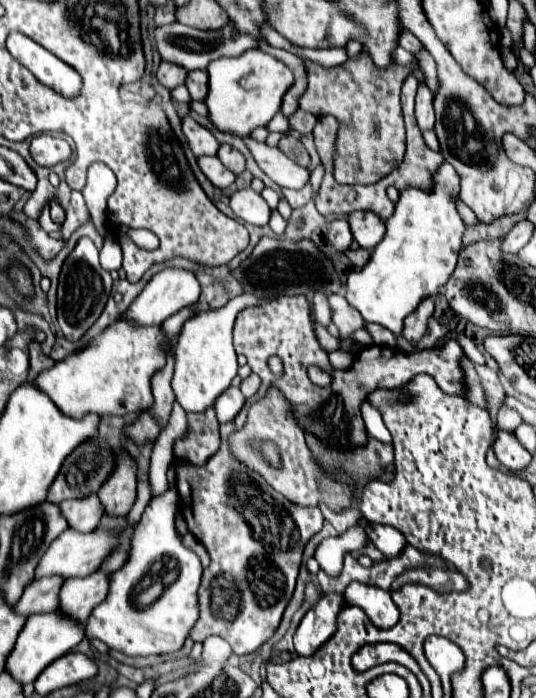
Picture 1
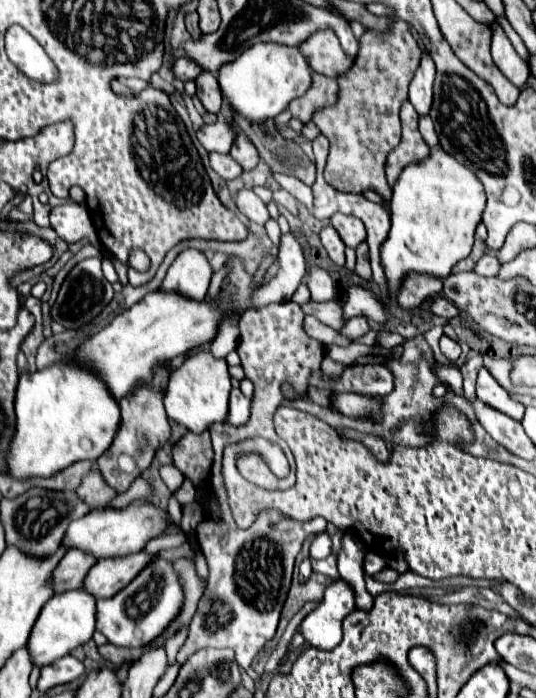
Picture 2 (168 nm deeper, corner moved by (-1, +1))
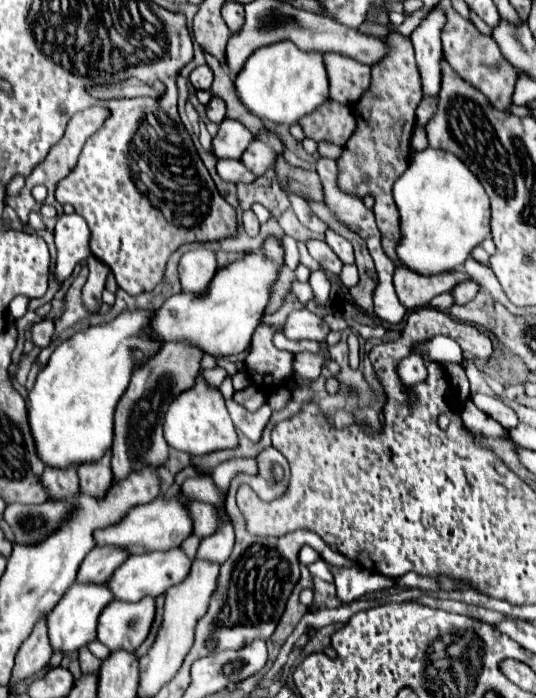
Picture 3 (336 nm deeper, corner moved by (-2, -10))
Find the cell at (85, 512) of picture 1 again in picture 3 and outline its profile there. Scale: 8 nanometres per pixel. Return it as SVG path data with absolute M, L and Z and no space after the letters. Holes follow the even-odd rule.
M108 450L108 456L100 460L100 464L82 464L78 468L78 476L80 476L80 494L102 500L112 484L110 450Z

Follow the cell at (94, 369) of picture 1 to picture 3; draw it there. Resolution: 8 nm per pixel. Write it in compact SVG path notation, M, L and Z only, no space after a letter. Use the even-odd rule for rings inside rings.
M268 238L262 250L250 252L242 260L218 270L204 294L190 296L186 292L180 292L178 294L180 298L170 296L162 304L162 308L154 310L150 318L152 322L148 326L152 336L162 338L162 342L194 344L204 354L210 354L214 358L244 352L250 346L250 338L268 304L270 286L276 280L282 262L284 262L282 244L274 238Z

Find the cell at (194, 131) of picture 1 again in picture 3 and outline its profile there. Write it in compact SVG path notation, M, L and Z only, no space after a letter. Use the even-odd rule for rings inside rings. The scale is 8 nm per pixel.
M224 120L218 134L212 138L212 154L216 158L240 158L254 136L236 120Z

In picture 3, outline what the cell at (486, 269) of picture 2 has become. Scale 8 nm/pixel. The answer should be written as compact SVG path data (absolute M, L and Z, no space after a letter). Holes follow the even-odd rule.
M464 280L464 282L460 282L456 288L454 288L454 302L458 302L458 304L466 304L466 302L470 302L476 294L480 292L480 286L478 286L478 282L476 280Z

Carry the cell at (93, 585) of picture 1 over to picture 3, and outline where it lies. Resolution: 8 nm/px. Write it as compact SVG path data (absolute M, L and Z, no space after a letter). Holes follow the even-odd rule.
M172 548L168 552L148 552L144 556L128 556L128 560L116 568L112 578L106 582L108 590L112 592L114 600L122 602L138 602L144 596L160 596L170 586L182 582L190 572L192 562L180 548Z

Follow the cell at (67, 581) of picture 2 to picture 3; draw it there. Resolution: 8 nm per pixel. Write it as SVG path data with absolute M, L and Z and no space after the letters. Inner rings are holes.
M92 548L78 568L76 582L80 584L106 584L112 572L128 558L120 548Z

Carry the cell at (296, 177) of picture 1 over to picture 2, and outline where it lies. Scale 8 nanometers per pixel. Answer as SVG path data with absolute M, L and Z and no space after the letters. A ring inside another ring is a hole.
M275 173L273 177L275 177L275 181L277 181L285 191L289 191L301 205L305 205L305 207L311 211L311 207L313 207L313 195L311 195L311 187L309 187L309 185L305 185L303 181L299 181L299 179L295 179L295 177L281 175L281 173Z

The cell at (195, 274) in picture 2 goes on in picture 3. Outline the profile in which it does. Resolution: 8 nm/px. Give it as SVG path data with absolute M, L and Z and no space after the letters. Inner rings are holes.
M206 248L190 250L180 258L178 274L180 274L180 286L182 292L192 292L192 294L202 294L212 276L216 274L216 256L214 252Z

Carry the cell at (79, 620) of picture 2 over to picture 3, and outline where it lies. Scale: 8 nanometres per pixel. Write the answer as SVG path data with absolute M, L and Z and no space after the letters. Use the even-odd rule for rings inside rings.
M74 582L72 588L68 590L68 594L64 594L64 600L60 600L56 604L56 608L46 616L48 638L50 638L52 650L70 654L70 652L78 652L80 648L88 646L88 642L92 642L96 638L98 616L110 600L112 600L112 594L108 592L108 588L104 588L104 584L88 586L88 584Z

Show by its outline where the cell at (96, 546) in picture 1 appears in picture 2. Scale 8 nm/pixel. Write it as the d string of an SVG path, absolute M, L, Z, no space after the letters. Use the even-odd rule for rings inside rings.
M149 501L141 505L129 505L125 509L101 509L101 511L91 511L81 519L71 521L63 537L63 545L67 545L69 549L79 547L83 551L89 551L97 559L119 557L119 555L141 551L151 539L159 537L169 525L173 525L171 517Z

